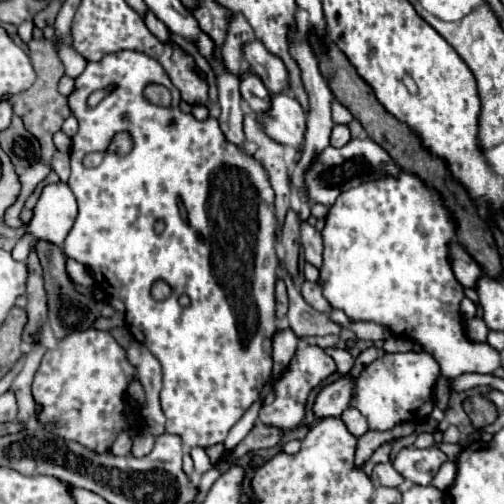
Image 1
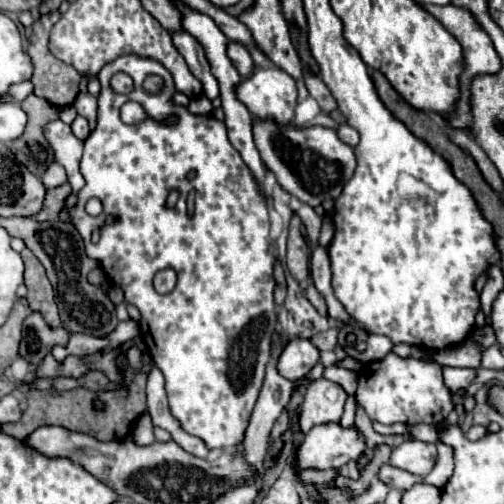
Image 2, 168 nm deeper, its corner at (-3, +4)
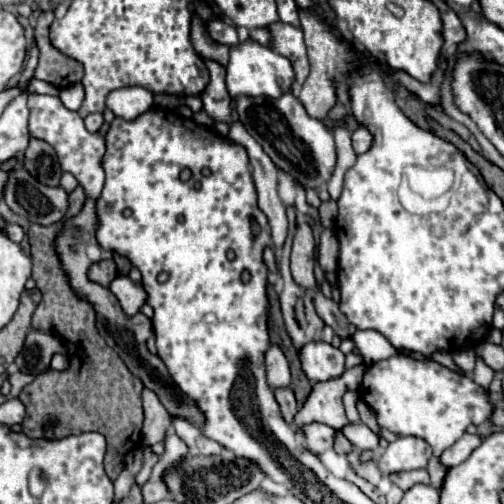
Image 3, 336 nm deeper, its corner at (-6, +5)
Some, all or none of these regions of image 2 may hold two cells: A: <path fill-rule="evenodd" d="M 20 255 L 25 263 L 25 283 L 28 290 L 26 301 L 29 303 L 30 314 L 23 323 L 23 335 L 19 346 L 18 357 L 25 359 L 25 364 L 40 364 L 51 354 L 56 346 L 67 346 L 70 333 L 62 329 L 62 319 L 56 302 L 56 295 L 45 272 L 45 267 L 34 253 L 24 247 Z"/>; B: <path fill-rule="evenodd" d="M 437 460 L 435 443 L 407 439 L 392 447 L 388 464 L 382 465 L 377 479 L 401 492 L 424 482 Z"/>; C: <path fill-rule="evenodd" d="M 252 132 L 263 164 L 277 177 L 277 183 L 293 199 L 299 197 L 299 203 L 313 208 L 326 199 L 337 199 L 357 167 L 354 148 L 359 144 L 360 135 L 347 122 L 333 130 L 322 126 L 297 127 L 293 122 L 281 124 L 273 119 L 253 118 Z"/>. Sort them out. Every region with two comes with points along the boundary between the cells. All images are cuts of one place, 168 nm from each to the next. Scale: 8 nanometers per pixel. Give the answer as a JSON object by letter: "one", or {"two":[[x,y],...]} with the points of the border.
{"A":{"two":[[30,312],[37,311],[47,323],[53,327],[61,328]]},"B":{"two":[[388,464],[398,466],[423,478]]},"C":{"two":[[336,130],[336,134],[353,148]]}}

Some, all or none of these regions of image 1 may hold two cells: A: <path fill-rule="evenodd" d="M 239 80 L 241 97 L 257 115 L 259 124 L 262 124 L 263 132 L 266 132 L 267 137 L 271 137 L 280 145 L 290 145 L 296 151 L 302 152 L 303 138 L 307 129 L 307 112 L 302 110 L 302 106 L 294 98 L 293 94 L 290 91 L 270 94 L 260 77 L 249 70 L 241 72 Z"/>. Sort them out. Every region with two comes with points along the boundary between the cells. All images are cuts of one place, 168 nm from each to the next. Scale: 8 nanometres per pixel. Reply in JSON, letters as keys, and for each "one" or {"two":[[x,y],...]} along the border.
{"A":{"two":[[271,94],[270,108],[257,115]]}}

